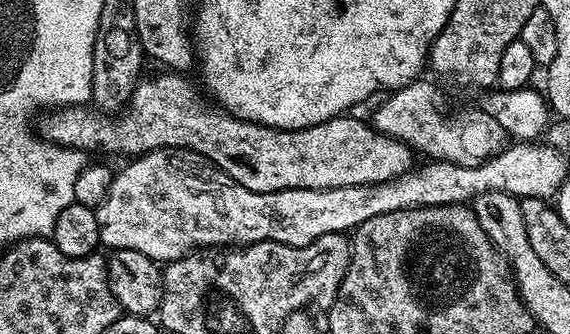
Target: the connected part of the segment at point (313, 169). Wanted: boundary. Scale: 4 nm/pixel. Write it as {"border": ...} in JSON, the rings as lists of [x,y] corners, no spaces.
{"border":[[[162,73],[166,75],[158,75],[155,79],[149,77],[143,78],[138,84],[138,88],[134,91],[134,95],[130,98],[128,106],[125,108],[122,123],[117,123],[117,118],[107,117],[105,114],[99,113],[97,110],[91,109],[86,105],[79,105],[77,107],[63,107],[55,110],[54,115],[46,123],[46,131],[44,130],[45,138],[52,143],[58,143],[61,147],[74,147],[78,151],[85,151],[93,153],[93,151],[123,151],[126,157],[137,157],[145,155],[147,151],[157,151],[160,147],[186,147],[190,151],[200,153],[205,159],[209,159],[215,167],[221,169],[228,177],[232,177],[232,181],[236,181],[240,185],[244,185],[244,189],[249,191],[291,191],[292,189],[312,189],[313,191],[323,191],[324,189],[336,189],[337,187],[347,187],[348,185],[368,185],[369,183],[383,183],[389,179],[395,179],[396,176],[402,175],[405,171],[411,170],[412,162],[410,163],[410,155],[412,156],[411,148],[407,147],[401,139],[394,139],[391,135],[381,135],[375,131],[369,122],[362,122],[354,120],[349,117],[339,117],[330,119],[327,123],[320,125],[312,125],[308,129],[296,129],[295,131],[281,131],[275,127],[265,127],[259,123],[249,123],[243,119],[238,119],[235,115],[228,115],[225,111],[219,109],[217,106],[202,103],[198,97],[199,88],[186,80],[187,76],[182,73]]]}

